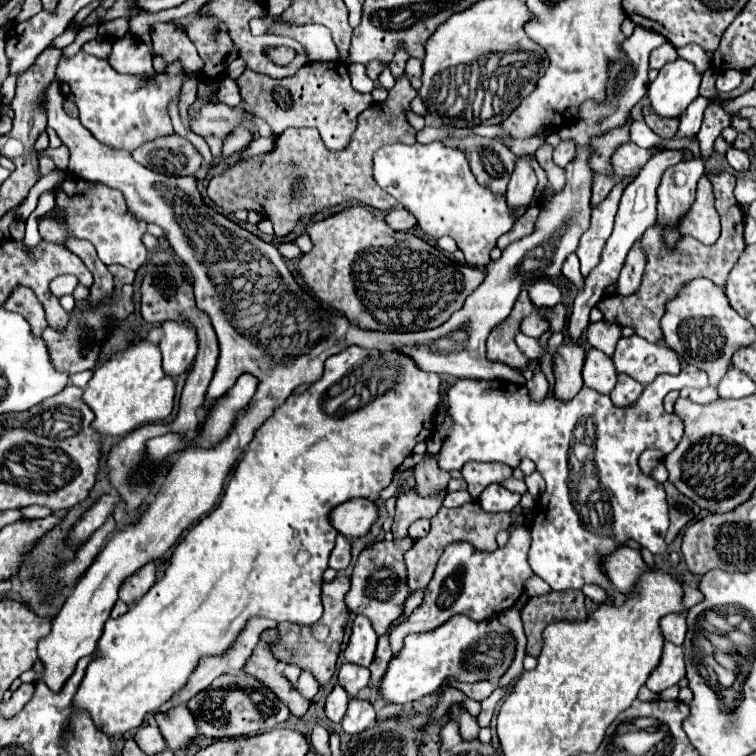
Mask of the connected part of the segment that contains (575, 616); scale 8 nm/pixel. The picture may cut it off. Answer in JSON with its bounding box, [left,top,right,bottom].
[521,590,585,658]

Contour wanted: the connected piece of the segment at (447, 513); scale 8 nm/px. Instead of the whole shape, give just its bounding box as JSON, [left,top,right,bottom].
[405,502,511,594]

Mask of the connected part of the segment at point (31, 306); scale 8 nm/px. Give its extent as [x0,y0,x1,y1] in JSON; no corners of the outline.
[3,286,47,338]

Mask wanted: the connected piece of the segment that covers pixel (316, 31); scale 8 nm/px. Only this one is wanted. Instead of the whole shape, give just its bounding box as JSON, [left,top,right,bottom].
[273,26,339,60]

